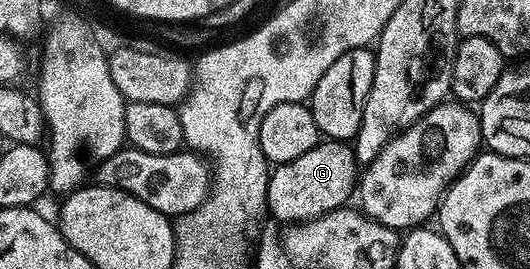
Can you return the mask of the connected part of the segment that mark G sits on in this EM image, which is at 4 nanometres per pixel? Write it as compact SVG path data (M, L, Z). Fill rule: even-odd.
M320 140L305 155L284 165L275 165L267 179L266 212L276 222L311 221L334 209L342 209L357 189L357 162L352 146L345 141Z

